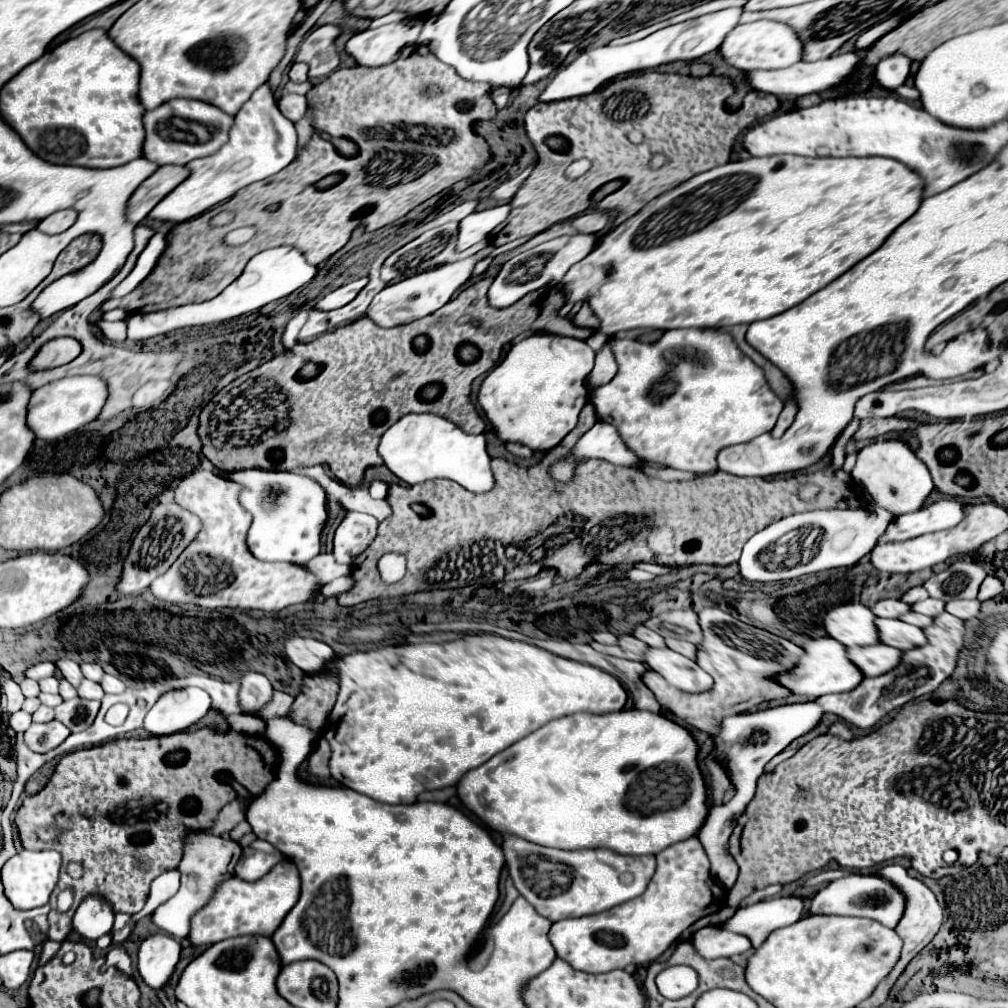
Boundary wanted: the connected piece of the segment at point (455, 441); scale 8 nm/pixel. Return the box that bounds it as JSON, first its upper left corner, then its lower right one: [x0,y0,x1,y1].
[379,414,495,492]

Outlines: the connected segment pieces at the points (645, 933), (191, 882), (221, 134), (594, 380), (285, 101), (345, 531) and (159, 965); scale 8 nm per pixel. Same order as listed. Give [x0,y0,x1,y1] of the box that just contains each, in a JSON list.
[[549,836,717,972],[153,832,241,938],[141,100,233,166],[589,344,615,388],[277,94,307,122],[333,510,379,564],[139,934,181,988]]

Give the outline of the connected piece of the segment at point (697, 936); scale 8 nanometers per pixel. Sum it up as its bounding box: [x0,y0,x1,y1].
[691,924,751,958]

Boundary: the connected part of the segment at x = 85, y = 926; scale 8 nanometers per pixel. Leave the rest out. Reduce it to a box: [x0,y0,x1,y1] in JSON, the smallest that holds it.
[73,896,113,940]

